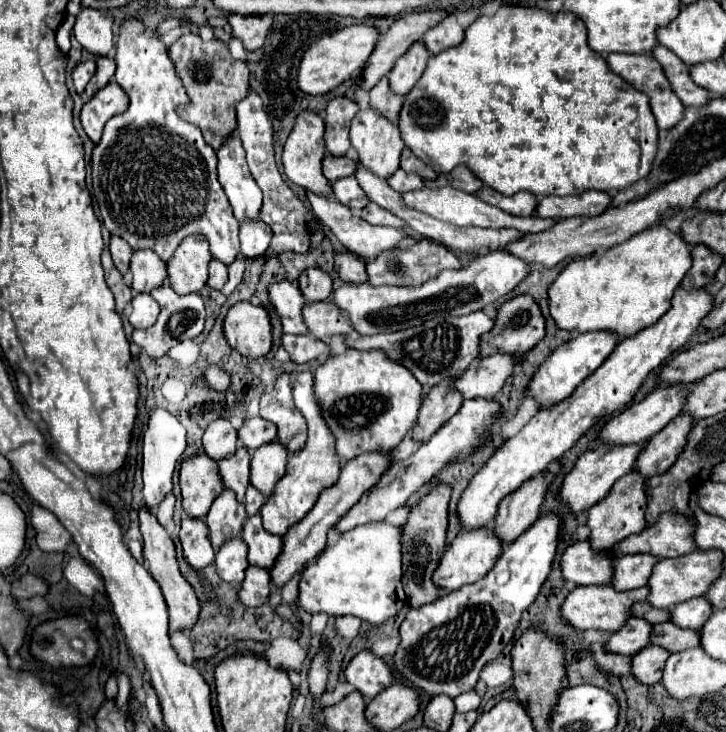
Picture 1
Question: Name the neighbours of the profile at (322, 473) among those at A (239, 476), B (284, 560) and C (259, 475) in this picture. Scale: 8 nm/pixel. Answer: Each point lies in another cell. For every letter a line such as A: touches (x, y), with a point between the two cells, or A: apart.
A: apart
B: touches (316, 502)
C: touches (279, 479)

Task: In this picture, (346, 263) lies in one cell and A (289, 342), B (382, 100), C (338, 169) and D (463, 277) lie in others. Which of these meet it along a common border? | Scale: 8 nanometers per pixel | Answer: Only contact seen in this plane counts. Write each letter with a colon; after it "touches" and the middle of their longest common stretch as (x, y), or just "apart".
A: apart
B: apart
C: apart
D: touches (354, 283)

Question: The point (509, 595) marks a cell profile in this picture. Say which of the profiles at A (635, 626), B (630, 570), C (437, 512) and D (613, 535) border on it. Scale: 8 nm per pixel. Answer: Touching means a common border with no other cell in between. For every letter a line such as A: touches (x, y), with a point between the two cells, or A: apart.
A: apart
B: apart
C: touches (427, 602)
D: apart

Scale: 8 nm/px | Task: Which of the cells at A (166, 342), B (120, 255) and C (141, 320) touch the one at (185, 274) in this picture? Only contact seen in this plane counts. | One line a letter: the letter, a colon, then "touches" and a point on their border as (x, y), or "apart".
A: touches (179, 293)
B: apart
C: apart

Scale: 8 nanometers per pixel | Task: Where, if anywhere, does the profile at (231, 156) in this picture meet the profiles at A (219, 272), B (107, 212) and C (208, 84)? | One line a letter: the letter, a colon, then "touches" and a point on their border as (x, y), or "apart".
A: apart
B: touches (224, 190)
C: touches (225, 140)

